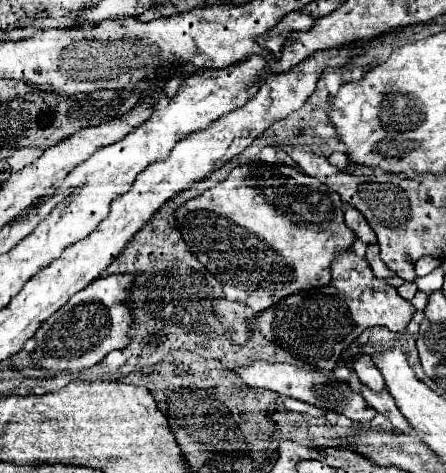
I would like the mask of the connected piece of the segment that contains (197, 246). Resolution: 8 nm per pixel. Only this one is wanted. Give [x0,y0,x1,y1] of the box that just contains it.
[175,166,355,312]

